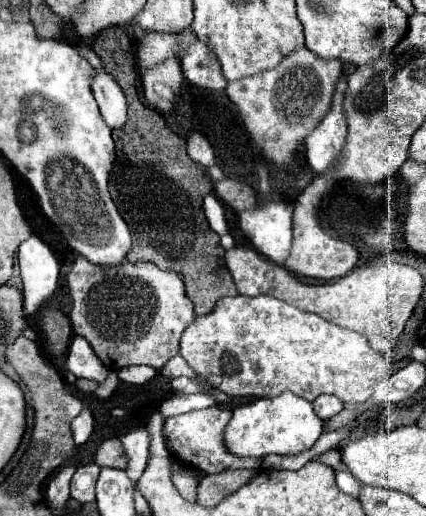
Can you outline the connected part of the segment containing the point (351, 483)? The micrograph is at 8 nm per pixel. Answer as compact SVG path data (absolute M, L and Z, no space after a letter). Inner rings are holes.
M341 469L341 471L335 471L335 481L337 481L337 487L351 495L351 497L359 497L361 495L361 483L347 471L347 469Z

